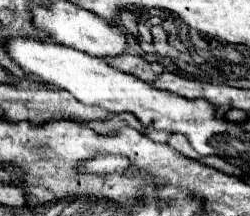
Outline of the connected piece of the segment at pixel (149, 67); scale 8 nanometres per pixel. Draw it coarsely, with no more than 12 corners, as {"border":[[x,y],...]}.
{"border":[[133,54],[109,56],[107,64],[139,80],[151,82],[163,66]]}

